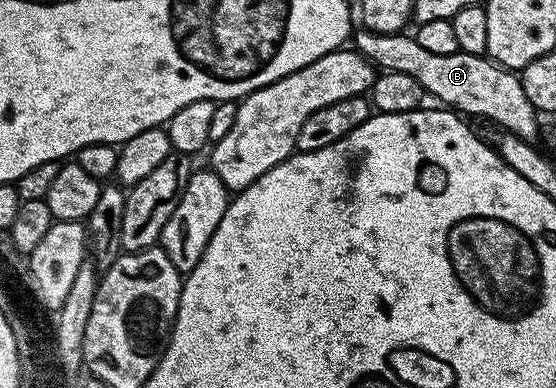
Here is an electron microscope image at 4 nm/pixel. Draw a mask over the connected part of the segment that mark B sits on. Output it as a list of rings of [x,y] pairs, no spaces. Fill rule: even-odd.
[[[364,28],[355,34],[355,49],[374,67],[382,71],[403,72],[419,80],[426,93],[435,96],[442,105],[471,117],[477,116],[489,120],[506,133],[519,135],[527,141],[534,141],[540,133],[539,114],[532,106],[520,77],[514,72],[498,66],[486,55],[463,53],[457,51],[450,55],[436,55],[422,48],[414,35],[402,32],[399,34],[375,33]]]

